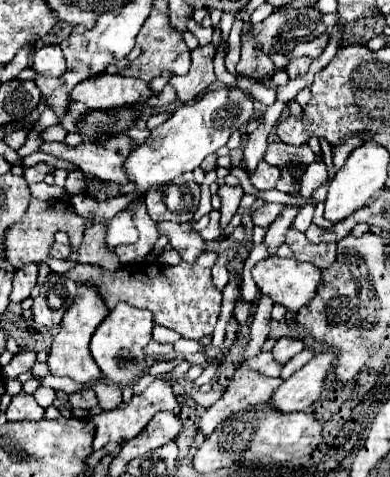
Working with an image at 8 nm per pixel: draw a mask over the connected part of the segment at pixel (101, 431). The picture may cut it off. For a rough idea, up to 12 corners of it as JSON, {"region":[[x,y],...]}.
{"region":[[157,379],[129,405],[101,411],[93,451],[137,437],[159,411],[179,415],[169,381]]}

